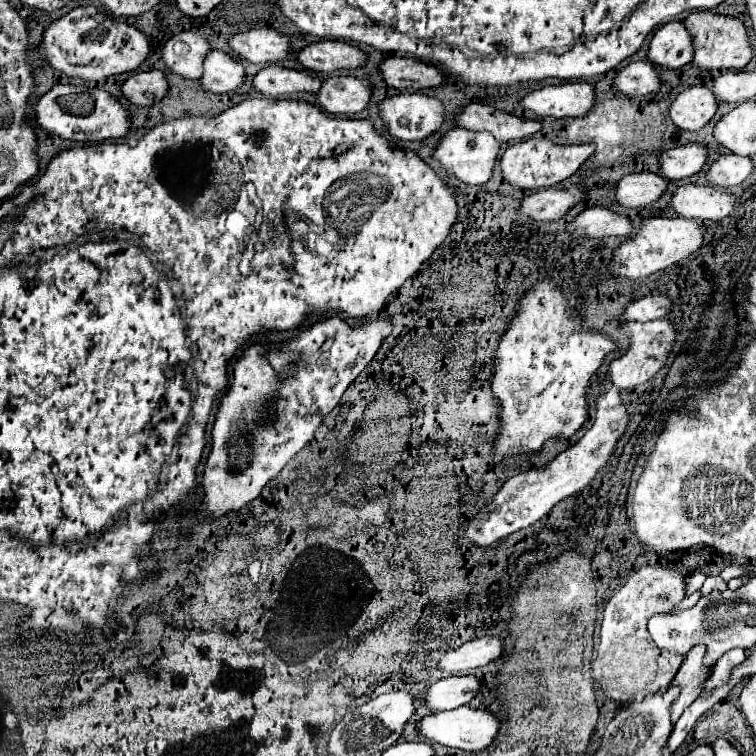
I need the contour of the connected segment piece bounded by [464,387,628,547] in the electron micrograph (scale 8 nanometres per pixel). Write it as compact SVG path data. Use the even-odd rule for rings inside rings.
M616 387L600 393L596 397L596 417L594 425L586 431L582 439L578 439L572 447L556 455L550 463L518 473L510 477L494 495L492 501L484 503L478 513L468 521L464 529L464 539L468 539L476 547L486 547L518 529L524 529L546 515L558 501L570 497L572 493L586 487L596 471L608 463L608 457L614 451L616 441L622 437L628 423L628 411L620 401L620 393Z

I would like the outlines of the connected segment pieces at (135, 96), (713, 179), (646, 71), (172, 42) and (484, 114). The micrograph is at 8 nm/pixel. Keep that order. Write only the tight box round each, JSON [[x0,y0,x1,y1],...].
[[120,71,168,105],[706,153,752,189],[614,61,660,97],[162,31,210,79],[456,103,540,141]]

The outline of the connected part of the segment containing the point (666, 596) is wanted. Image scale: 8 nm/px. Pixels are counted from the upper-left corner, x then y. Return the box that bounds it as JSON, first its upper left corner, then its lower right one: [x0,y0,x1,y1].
[592,567,686,705]

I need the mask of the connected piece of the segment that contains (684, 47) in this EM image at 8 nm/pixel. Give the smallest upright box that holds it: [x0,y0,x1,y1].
[646,21,692,69]

